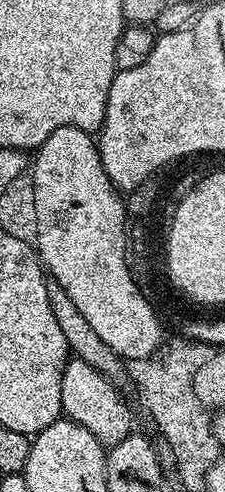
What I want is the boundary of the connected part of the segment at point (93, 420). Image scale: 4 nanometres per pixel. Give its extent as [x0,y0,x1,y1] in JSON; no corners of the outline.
[61,359,133,447]

